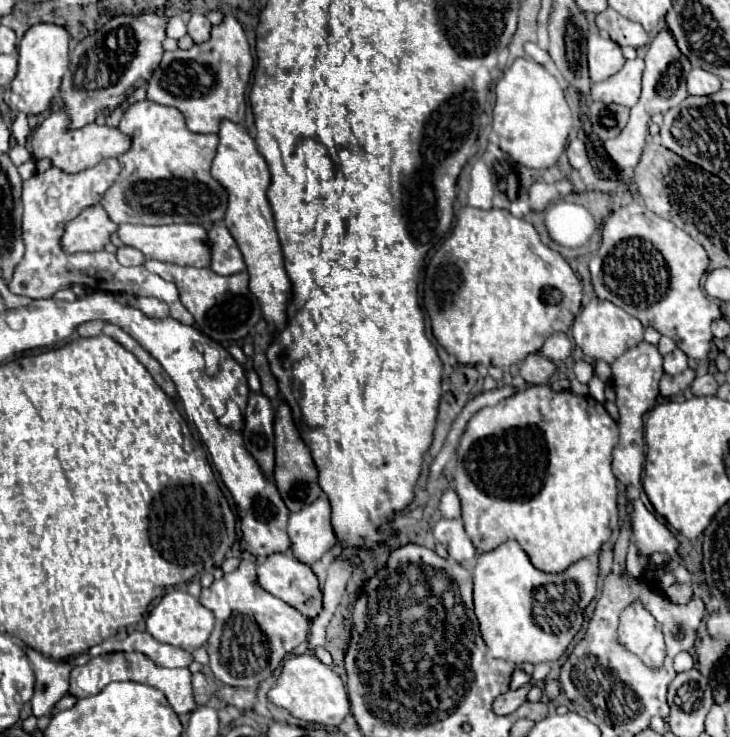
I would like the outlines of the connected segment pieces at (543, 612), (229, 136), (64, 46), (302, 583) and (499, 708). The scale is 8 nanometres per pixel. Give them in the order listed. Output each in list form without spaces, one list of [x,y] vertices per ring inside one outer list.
[[[517,540],[479,554],[473,570],[473,600],[487,654],[515,664],[561,658],[583,626],[583,610],[597,596],[597,578],[599,566],[593,558],[583,558],[559,574],[543,572],[531,564]]]
[[[223,120],[219,128],[219,146],[211,166],[211,176],[227,190],[227,212],[225,226],[235,238],[245,264],[251,276],[249,290],[255,294],[263,308],[263,316],[267,322],[275,324],[275,328],[285,326],[285,304],[289,300],[291,282],[283,266],[283,252],[273,224],[273,212],[267,202],[267,188],[271,182],[271,174],[265,158],[259,154],[255,140],[249,136],[245,124],[237,124],[231,120]]]
[[[35,24],[19,42],[19,68],[17,76],[5,90],[5,102],[11,110],[41,114],[49,108],[51,98],[59,92],[59,84],[69,66],[69,34],[57,24]]]
[[[277,552],[277,554],[269,554],[267,558],[259,560],[257,562],[257,576],[259,576],[259,584],[263,590],[267,590],[273,596],[295,606],[303,616],[315,618],[321,612],[321,598],[323,596],[319,592],[319,582],[315,578],[315,574],[311,572],[311,568],[307,564],[299,562],[291,552]]]
[[[529,682],[525,684],[523,688],[515,690],[515,692],[513,692],[513,690],[509,690],[509,692],[501,694],[501,696],[497,696],[497,698],[495,698],[495,702],[493,702],[493,710],[495,710],[495,714],[505,716],[505,714],[515,712],[515,710],[525,702],[525,696],[527,696],[531,687],[532,685]]]

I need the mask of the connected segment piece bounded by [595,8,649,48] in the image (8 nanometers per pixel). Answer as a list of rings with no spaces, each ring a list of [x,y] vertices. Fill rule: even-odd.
[[[607,8],[603,14],[597,14],[595,22],[601,30],[607,30],[609,36],[619,46],[643,48],[649,44],[649,34],[643,30],[643,26],[639,26],[637,22],[631,22],[625,16],[617,14],[613,8]]]

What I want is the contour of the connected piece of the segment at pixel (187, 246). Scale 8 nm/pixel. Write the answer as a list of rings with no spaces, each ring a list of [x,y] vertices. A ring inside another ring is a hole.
[[[121,224],[117,230],[123,244],[137,248],[145,254],[145,258],[155,258],[161,262],[177,264],[177,266],[209,266],[209,246],[207,246],[207,230],[195,224],[169,224],[169,226],[143,226],[143,224]]]

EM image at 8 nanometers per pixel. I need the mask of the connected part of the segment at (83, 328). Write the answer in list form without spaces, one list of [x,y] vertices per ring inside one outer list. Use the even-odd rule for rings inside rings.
[[[101,320],[83,322],[83,324],[77,328],[77,332],[79,332],[79,336],[97,336],[97,334],[101,334],[103,324],[105,324],[105,322],[101,322]]]

